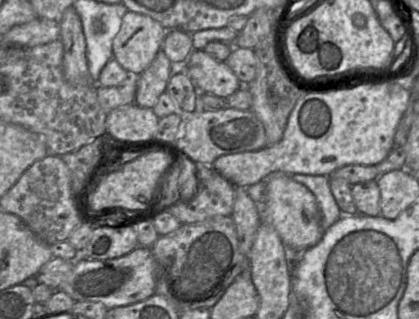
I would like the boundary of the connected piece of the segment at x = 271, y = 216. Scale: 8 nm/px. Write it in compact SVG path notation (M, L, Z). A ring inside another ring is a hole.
M272 173L263 181L266 182L266 196L262 206L262 222L273 227L289 250L303 252L315 246L326 230L322 228L321 212L313 193L285 173Z

